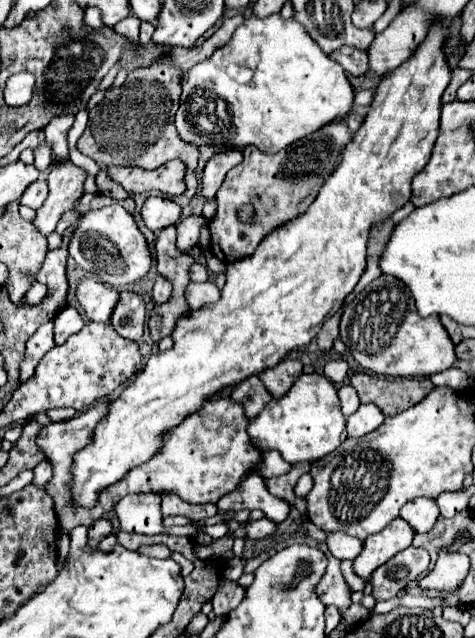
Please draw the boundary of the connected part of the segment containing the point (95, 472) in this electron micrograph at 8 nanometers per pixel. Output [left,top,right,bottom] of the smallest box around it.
[68,24,450,508]

